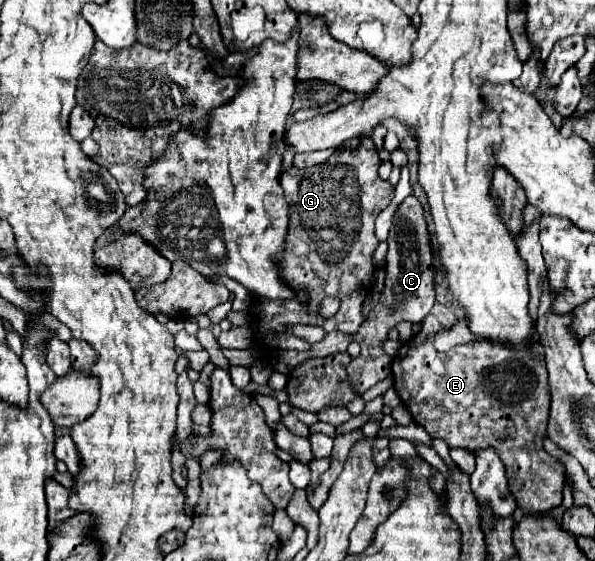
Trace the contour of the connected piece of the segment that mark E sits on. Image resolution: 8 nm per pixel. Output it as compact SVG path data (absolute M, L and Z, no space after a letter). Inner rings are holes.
M435 303L435 307L431 309L431 315L427 315L427 319L423 319L423 323L419 325L419 333L413 335L407 343L401 345L399 353L395 355L393 359L393 381L395 381L395 391L399 393L403 405L407 405L407 409L411 411L415 423L423 425L427 429L427 433L433 437L433 439L443 439L451 449L455 447L461 447L461 449L467 449L469 453L475 453L475 451L481 451L483 447L493 447L495 453L499 455L499 459L503 461L505 469L507 469L507 479L509 479L509 489L513 493L513 497L517 499L517 505L521 509L525 509L525 513L545 513L557 505L561 505L563 497L561 497L561 491L563 491L563 481L565 481L565 475L563 475L563 463L559 463L555 457L551 457L545 447L543 447L543 439L547 435L547 417L549 417L549 385L547 385L547 369L545 369L545 363L543 363L543 347L539 343L533 345L533 351L539 355L537 359L533 359L529 353L525 351L517 351L517 349L507 349L507 347L499 347L495 343L489 343L489 341L471 341L471 343L463 343L463 345L457 345L453 347L451 351L447 353L439 353L435 351L433 347L433 341L435 341L435 335L439 331L449 331L451 327L455 325L455 315L441 303Z

